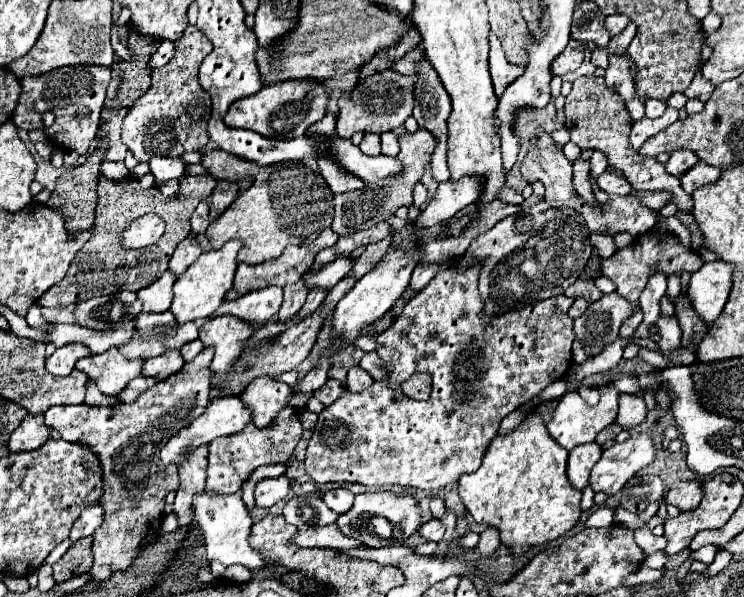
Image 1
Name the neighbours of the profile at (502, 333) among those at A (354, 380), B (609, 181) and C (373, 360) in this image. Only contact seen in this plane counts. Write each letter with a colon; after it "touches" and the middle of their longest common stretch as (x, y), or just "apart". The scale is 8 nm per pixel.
A: touches (361, 390)
B: apart
C: touches (385, 367)

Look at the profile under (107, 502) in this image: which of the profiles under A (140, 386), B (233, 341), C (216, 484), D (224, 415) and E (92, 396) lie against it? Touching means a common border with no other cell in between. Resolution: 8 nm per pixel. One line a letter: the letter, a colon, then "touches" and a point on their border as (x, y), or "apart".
A: touches (139, 394)
B: touches (212, 357)
C: apart
D: touches (176, 433)
E: touches (102, 405)

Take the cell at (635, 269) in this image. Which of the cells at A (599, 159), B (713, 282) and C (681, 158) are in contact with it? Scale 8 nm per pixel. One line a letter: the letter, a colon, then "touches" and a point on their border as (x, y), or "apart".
A: apart
B: touches (699, 267)
C: apart

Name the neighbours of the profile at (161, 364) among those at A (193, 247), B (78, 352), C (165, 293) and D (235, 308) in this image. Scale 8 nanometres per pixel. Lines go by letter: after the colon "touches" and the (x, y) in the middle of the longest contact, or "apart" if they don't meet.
A: apart
B: apart
C: apart
D: apart

